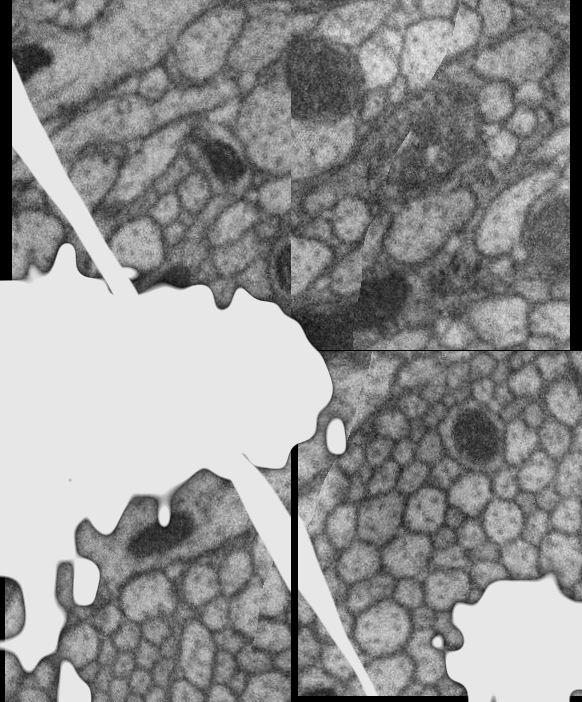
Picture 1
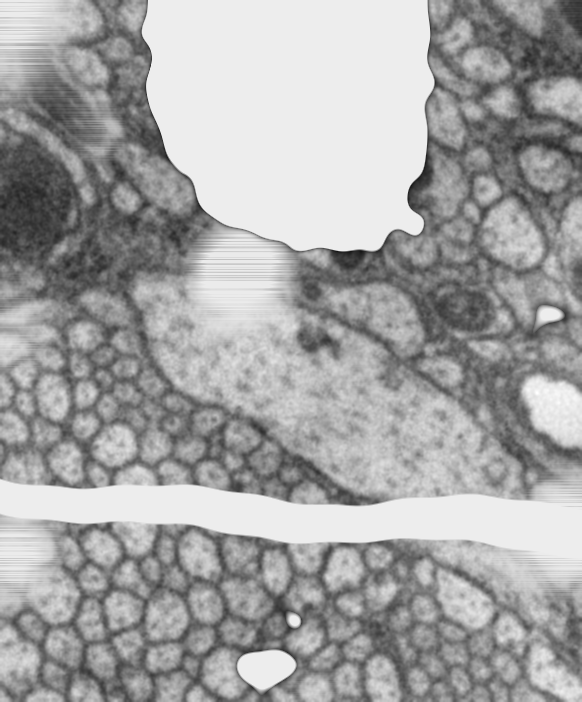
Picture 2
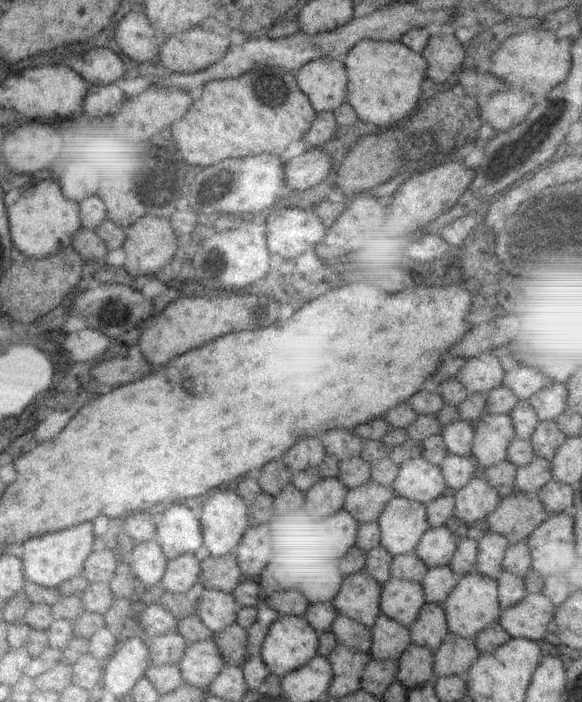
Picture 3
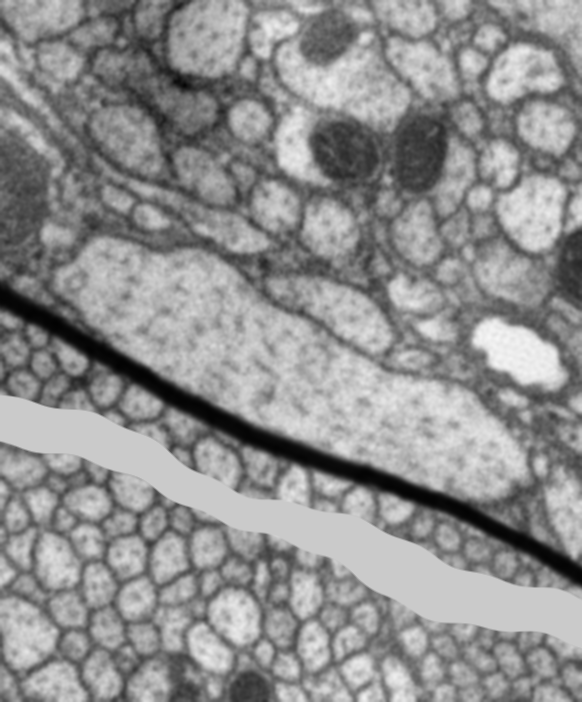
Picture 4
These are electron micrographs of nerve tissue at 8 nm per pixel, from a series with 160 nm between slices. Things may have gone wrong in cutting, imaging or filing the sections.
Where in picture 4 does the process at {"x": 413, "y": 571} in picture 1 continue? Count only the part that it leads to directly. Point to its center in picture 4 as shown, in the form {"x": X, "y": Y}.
{"x": 208, "y": 549}

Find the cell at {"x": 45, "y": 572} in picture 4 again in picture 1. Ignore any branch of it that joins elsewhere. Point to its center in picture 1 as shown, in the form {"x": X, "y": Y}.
{"x": 561, "y": 556}

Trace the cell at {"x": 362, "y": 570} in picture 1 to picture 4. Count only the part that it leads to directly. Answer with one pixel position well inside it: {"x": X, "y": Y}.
{"x": 246, "y": 538}

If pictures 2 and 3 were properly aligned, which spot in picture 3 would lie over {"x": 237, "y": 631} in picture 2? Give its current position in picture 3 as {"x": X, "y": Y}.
{"x": 280, "y": 604}

